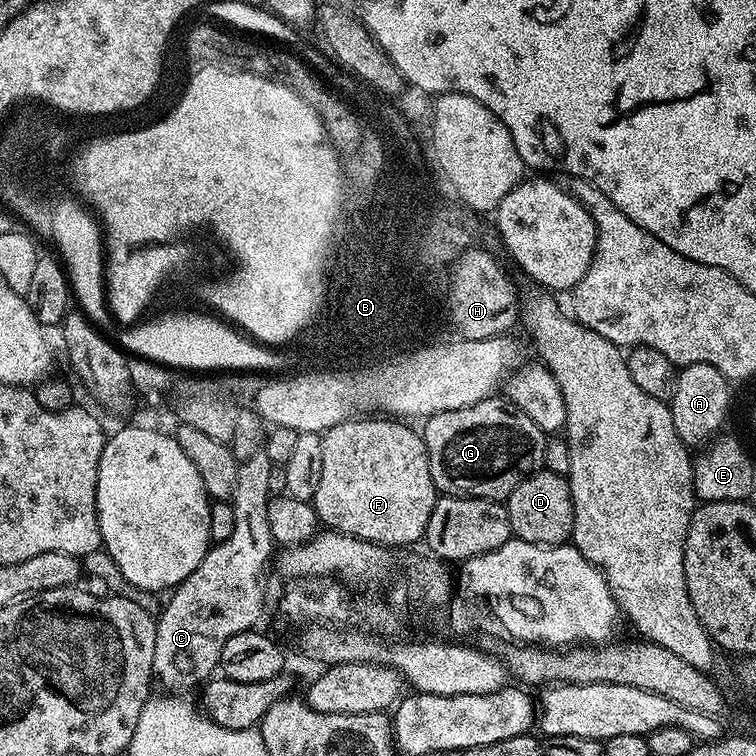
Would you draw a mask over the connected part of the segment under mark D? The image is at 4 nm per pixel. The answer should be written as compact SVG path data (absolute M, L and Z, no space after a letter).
M547 470L527 476L506 497L506 507L515 539L531 544L562 544L572 535L574 502L567 476L559 476Z

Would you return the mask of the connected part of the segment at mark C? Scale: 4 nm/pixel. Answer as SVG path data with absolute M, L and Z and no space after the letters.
M255 452L249 460L243 461L238 470L238 482L230 501L234 510L234 531L230 538L215 541L202 558L202 562L171 593L168 605L161 607L156 620L156 649L152 674L157 685L161 684L168 694L188 694L197 684L203 685L219 669L222 646L234 638L234 634L253 631L260 620L264 608L264 571L274 560L274 545L270 534L270 514L268 513L269 475L274 467L272 459L263 452Z

